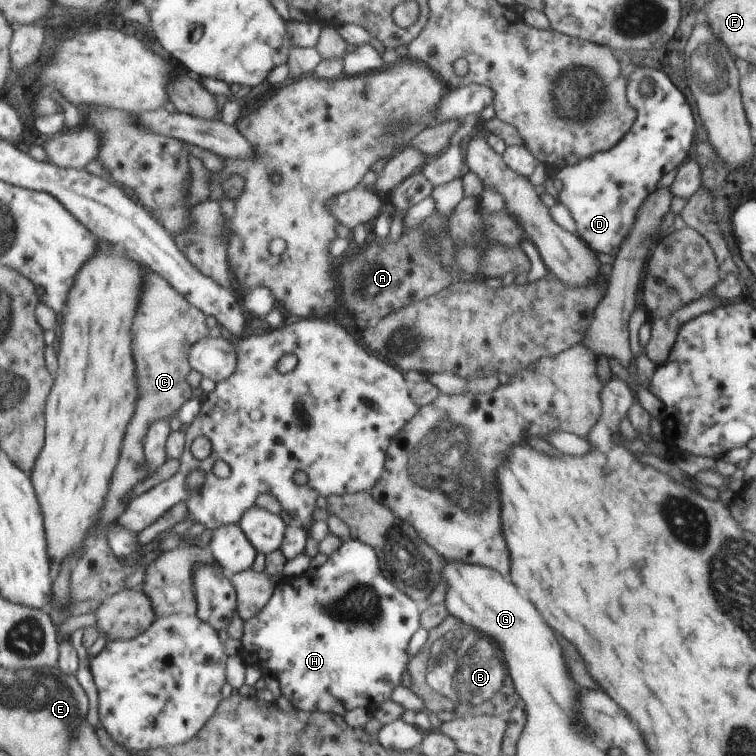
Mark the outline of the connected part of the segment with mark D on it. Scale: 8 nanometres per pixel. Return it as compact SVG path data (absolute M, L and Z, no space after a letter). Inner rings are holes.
M635 66L635 70L626 78L627 103L636 111L636 118L631 129L607 151L594 153L592 156L576 164L562 167L555 174L555 179L561 182L559 203L563 204L575 218L576 235L593 252L613 255L620 243L626 238L634 222L634 213L641 202L655 190L656 182L669 171L687 158L687 150L693 142L693 128L695 120L693 114L681 96L681 92L667 80L665 74L645 66ZM649 76L653 82L653 92L649 96L639 94L639 82Z

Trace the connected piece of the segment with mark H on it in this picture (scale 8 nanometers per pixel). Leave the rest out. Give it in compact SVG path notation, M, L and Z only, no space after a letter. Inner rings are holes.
M356 539L343 540L342 544L336 552L333 552L324 564L319 568L311 568L303 575L291 578L289 580L283 578L275 584L275 590L272 592L272 597L265 604L264 608L256 613L251 619L243 621L242 636L240 637L241 648L243 648L243 658L245 660L253 660L251 654L255 652L255 660L259 656L259 664L265 666L271 674L275 674L277 683L280 689L280 694L291 702L293 709L302 712L320 711L321 713L330 713L343 717L347 711L355 708L363 708L368 711L373 711L373 706L379 706L383 700L387 700L391 696L391 692L401 684L403 670L407 664L406 649L411 639L411 636L419 628L419 610L415 606L413 600L407 598L407 594L401 594L399 588L393 588L379 572L377 568L377 558L375 552L368 545L357 541Z

